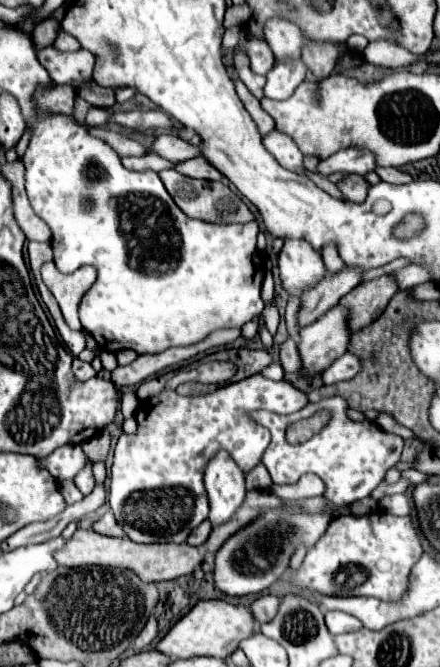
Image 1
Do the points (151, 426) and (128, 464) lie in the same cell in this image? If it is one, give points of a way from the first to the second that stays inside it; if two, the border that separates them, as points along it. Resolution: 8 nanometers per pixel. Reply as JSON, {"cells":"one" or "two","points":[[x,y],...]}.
{"cells":"one","points":[[153,451]]}

